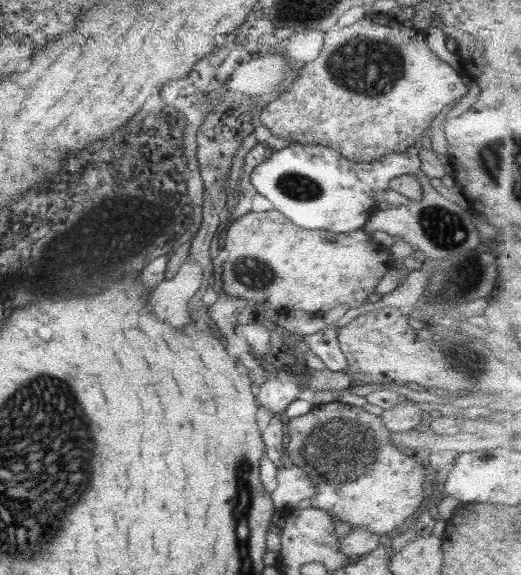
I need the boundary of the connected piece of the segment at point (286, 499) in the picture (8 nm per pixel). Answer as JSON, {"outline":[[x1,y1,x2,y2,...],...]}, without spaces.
{"outline":[[297,466,279,467,276,471,276,483,277,487,269,494,276,511,294,508,299,501,309,499,315,492,309,477]]}

